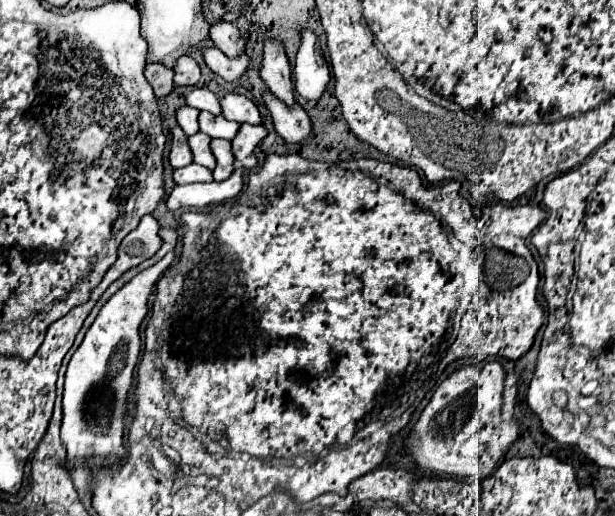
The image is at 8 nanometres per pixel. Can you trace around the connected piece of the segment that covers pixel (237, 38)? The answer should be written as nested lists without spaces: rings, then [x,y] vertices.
[[[217,21],[211,31],[209,31],[215,47],[219,47],[225,55],[229,57],[239,57],[245,53],[247,41],[241,35],[241,31],[233,25],[233,23],[225,23],[225,21]]]

